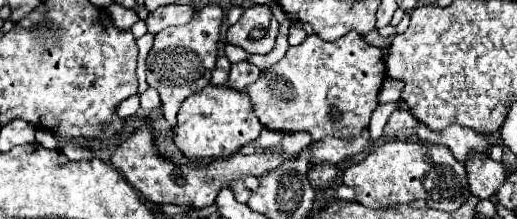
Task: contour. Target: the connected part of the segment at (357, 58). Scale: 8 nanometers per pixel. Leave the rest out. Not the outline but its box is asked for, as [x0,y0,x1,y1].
[247,32,385,140]

